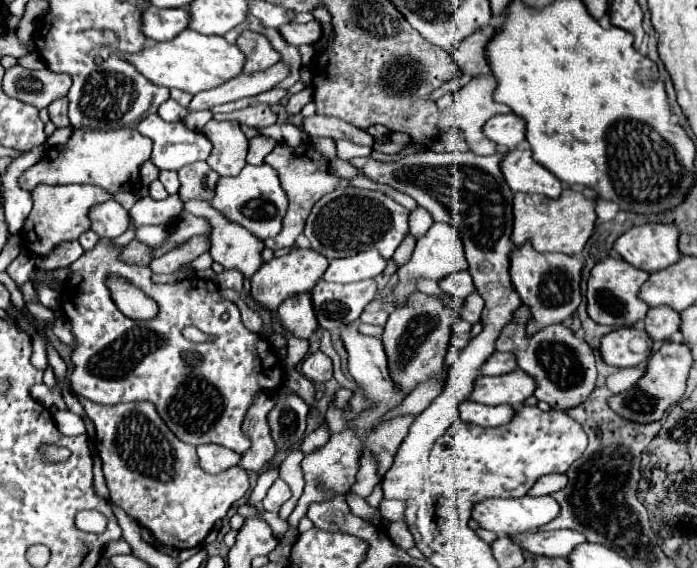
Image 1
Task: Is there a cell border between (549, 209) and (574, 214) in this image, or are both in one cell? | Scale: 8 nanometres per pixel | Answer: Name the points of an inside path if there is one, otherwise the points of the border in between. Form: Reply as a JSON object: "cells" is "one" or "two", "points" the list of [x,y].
{"cells":"one","points":[[552,211]]}

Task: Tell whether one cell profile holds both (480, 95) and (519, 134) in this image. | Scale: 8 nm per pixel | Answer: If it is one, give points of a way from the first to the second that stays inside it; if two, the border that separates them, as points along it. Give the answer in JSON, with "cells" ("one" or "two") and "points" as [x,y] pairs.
{"cells":"two","points":[[498,150],[497,144],[495,142],[492,142],[484,134],[483,127],[484,124],[486,124],[486,122],[495,113],[507,114],[511,111]]}

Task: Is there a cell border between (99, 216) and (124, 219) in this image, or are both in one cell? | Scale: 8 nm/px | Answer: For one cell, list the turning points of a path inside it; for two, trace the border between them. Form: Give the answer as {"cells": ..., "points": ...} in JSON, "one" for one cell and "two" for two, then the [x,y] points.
{"cells":"one","points":[[109,209]]}

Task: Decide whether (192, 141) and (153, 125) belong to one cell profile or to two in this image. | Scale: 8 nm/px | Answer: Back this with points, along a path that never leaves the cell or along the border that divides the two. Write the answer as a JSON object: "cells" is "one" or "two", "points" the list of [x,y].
{"cells":"one","points":[[179,138]]}

